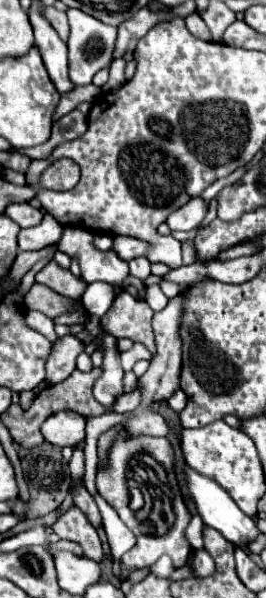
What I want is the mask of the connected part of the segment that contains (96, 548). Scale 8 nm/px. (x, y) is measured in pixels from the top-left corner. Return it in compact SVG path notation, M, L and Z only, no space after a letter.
M72 507L70 511L66 511L52 525L52 531L60 539L76 541L84 549L84 557L88 557L88 559L92 559L96 563L100 563L104 559L100 537L94 531L94 527L90 527L90 521L86 519L86 515L82 515L82 511L78 511L78 507Z

